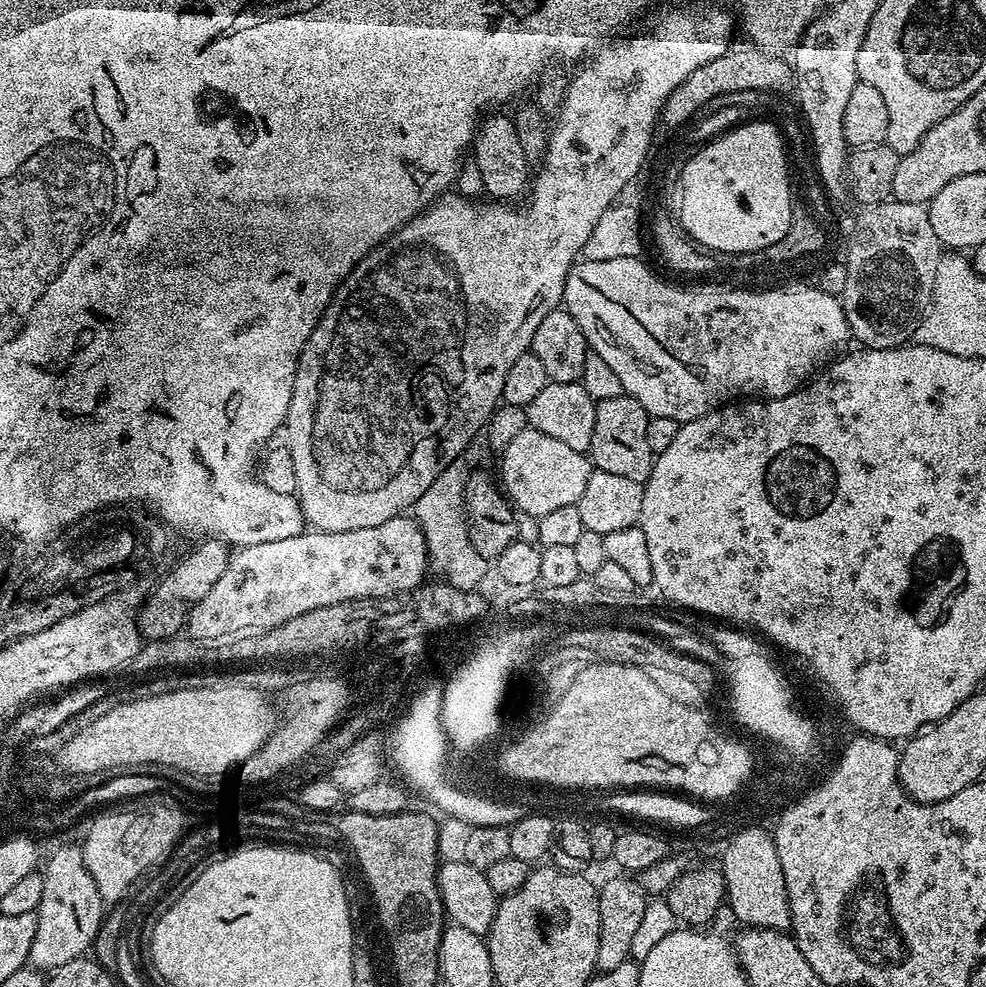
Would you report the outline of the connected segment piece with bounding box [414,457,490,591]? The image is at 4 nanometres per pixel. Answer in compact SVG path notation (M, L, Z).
M465 457L455 460L434 480L429 490L422 494L422 498L414 506L414 518L420 529L423 530L424 537L427 540L427 548L429 554L429 565L435 572L440 572L441 576L448 584L456 589L466 589L475 591L478 585L490 572L490 562L484 556L478 554L474 549L473 543L469 540L468 524L464 519L464 496L466 478L472 471L471 465L467 464Z

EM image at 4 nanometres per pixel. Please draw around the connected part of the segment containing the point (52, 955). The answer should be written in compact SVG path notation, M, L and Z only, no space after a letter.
M64 844L46 864L47 860L42 868L42 902L35 911L38 930L34 932L34 942L28 955L28 964L37 970L55 970L66 966L66 962L81 959L93 947L99 926L106 915L104 899L98 894L98 886L94 886L94 878L90 878L90 870L86 870L83 847Z

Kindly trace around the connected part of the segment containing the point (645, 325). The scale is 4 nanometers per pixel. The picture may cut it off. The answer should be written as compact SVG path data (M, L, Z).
M661 278L656 284L568 284L564 287L562 304L568 313L572 315L574 322L578 322L589 349L596 352L598 358L604 359L614 369L614 374L618 374L618 379L621 380L627 395L632 396L638 402L642 402L642 406L647 410L649 416L674 418L681 422L702 418L702 414L712 412L716 408L723 408L729 401L736 402L741 398L763 398L764 400L782 398L801 387L825 361L835 357L841 351L839 348L844 343L849 343L850 340L844 307L842 307L837 297L826 294L820 288L697 290L694 288L666 286L666 282Z

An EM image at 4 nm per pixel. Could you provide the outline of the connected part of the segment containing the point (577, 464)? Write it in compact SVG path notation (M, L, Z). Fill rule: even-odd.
M530 427L524 428L522 434L516 435L514 442L510 442L510 446L503 448L502 456L503 489L519 511L537 517L579 502L594 470L591 459L585 453L573 450L571 446L566 446L566 442L558 442L558 438L550 438L550 434L542 434Z

